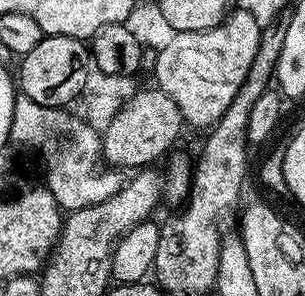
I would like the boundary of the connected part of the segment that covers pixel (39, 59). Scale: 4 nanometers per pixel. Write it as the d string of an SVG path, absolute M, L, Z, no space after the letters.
M50 34L41 37L30 52L20 59L20 78L18 74L19 93L34 100L34 103L51 107L65 107L68 101L81 93L84 81L90 71L88 50L83 41L70 36Z

